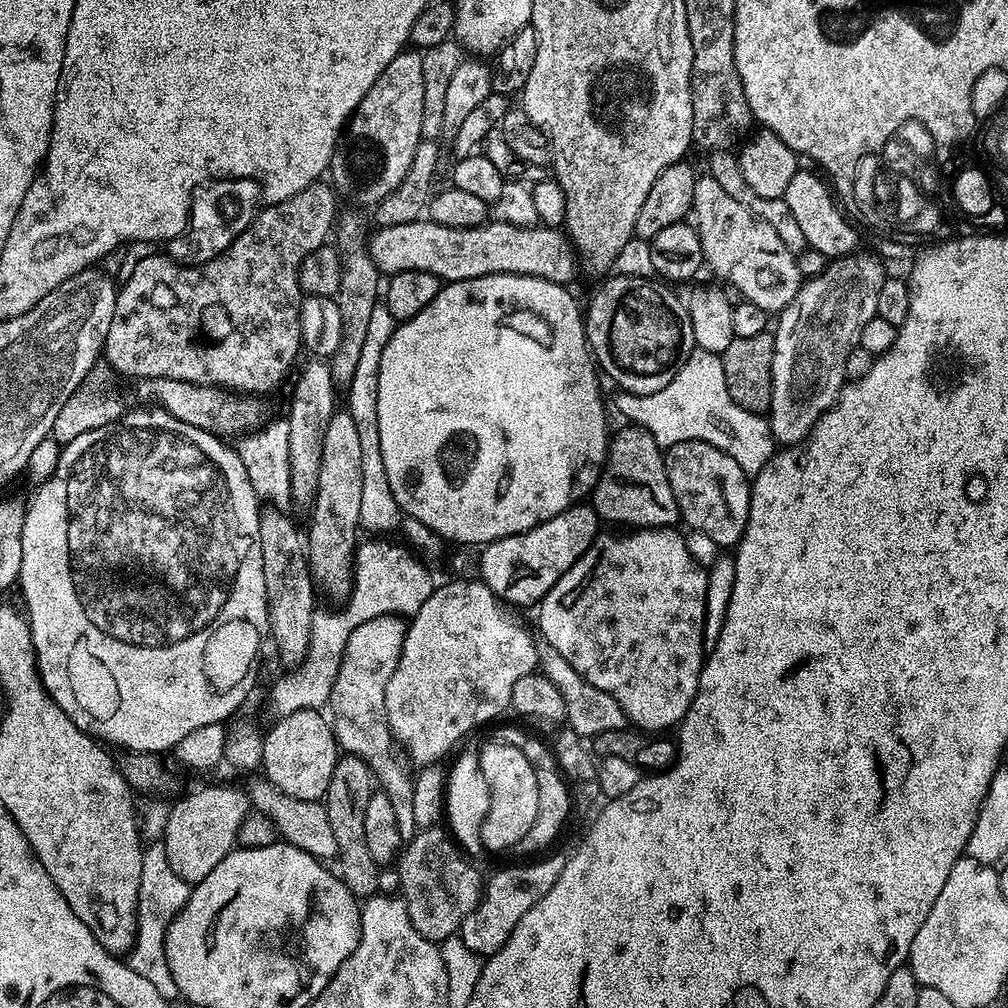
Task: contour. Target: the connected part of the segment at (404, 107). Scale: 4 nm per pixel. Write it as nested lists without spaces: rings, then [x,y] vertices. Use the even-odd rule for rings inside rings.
[[[416,50],[398,53],[370,86],[346,125],[342,143],[330,165],[330,180],[341,193],[349,192],[360,204],[375,206],[406,178],[425,135],[422,55]],[[332,176],[332,177],[331,177]],[[344,191],[344,192],[343,192]]]

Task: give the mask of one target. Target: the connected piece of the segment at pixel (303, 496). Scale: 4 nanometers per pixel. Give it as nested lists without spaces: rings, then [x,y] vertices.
[[[320,358],[309,359],[309,364],[300,372],[296,389],[292,392],[292,405],[288,408],[286,419],[290,426],[290,470],[292,471],[292,495],[295,503],[311,505],[318,490],[318,470],[322,454],[322,438],[326,426],[330,426],[332,413],[337,411],[336,395],[338,389],[332,381],[327,363]]]

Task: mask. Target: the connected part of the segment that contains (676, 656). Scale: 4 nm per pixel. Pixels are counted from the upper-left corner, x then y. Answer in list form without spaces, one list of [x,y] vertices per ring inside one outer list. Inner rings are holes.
[[[672,526],[638,528],[625,531],[628,533],[620,537],[597,536],[590,550],[554,582],[538,605],[543,643],[554,646],[590,686],[598,686],[598,690],[613,696],[625,717],[648,734],[663,733],[663,728],[675,729],[684,719],[700,688],[700,672],[706,659],[704,615],[708,573],[676,530]]]

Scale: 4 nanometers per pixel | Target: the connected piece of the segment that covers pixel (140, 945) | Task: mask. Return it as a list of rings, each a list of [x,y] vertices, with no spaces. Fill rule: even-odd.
[[[163,843],[147,845],[144,848],[144,857],[142,858],[142,882],[138,886],[138,906],[136,907],[136,940],[132,944],[130,951],[126,956],[126,963],[132,967],[134,974],[142,974],[142,978],[146,978],[146,982],[151,982],[154,990],[158,990],[158,994],[162,994],[162,998],[169,1002],[177,999],[176,982],[174,974],[170,972],[170,966],[166,960],[166,934],[168,927],[172,925],[172,920],[182,910],[182,906],[186,906],[188,901],[188,893],[190,885],[182,878],[178,878],[178,874],[174,874],[173,867],[170,866],[169,859],[166,858],[166,850]]]

